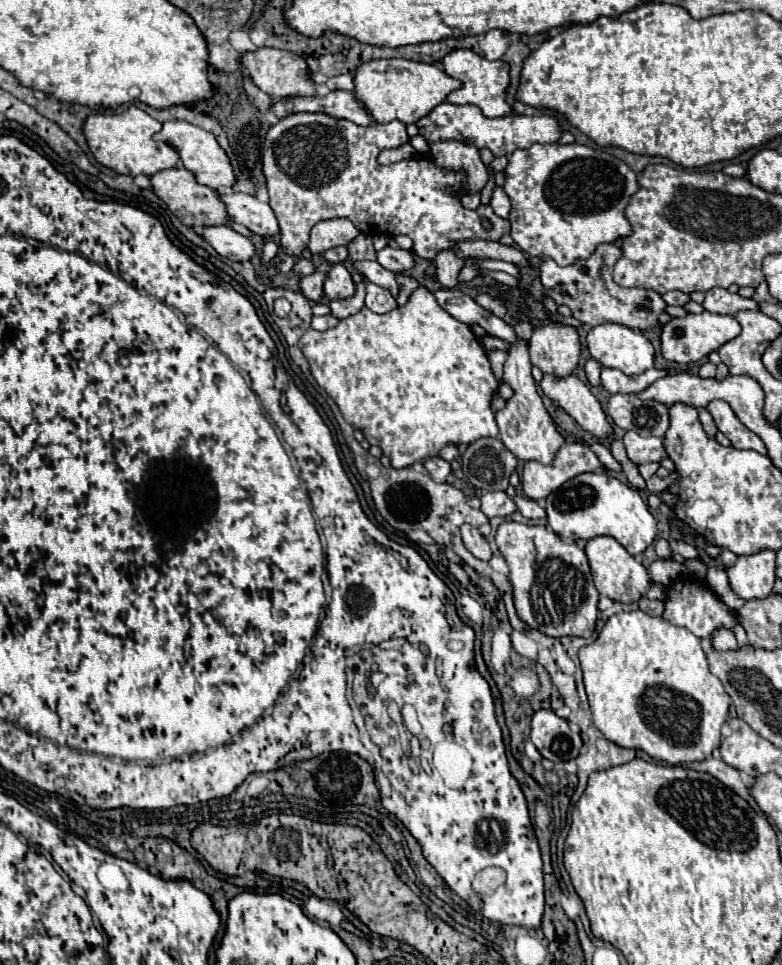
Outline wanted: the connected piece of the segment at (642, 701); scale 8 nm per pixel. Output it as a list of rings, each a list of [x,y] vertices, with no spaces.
[[[641,610],[621,612],[607,620],[593,644],[581,648],[579,660],[593,724],[617,746],[643,750],[653,760],[677,766],[705,760],[721,744],[721,726],[727,722],[729,696],[725,694],[721,680],[709,672],[701,640],[687,628],[673,626],[667,620],[653,618]]]

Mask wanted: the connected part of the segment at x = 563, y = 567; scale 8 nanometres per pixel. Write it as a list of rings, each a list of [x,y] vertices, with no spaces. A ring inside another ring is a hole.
[[[513,520],[497,528],[495,542],[509,566],[517,616],[529,628],[551,638],[589,638],[593,634],[597,622],[597,590],[585,550],[575,542],[563,542],[549,526],[527,526]]]

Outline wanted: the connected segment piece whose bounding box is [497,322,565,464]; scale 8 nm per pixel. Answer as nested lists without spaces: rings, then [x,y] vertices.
[[[519,322],[515,326],[515,334],[517,334],[517,342],[511,344],[509,350],[509,358],[505,362],[505,370],[503,370],[503,382],[509,384],[515,390],[515,396],[507,402],[507,406],[503,410],[497,412],[497,426],[499,426],[499,436],[505,444],[507,450],[511,450],[517,460],[529,462],[541,462],[541,464],[551,464],[557,448],[561,448],[561,444],[565,444],[563,436],[555,430],[553,420],[549,416],[549,412],[545,410],[541,396],[535,390],[535,380],[531,376],[531,362],[529,362],[529,350],[527,350],[527,342],[531,338],[531,324],[529,322]]]

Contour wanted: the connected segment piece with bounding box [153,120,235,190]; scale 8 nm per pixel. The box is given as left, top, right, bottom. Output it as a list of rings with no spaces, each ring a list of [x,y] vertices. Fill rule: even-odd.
[[[173,120],[173,122],[165,122],[163,128],[153,136],[155,140],[161,140],[165,144],[169,144],[171,148],[177,150],[183,166],[193,172],[195,180],[203,186],[209,186],[213,190],[217,188],[223,188],[223,186],[231,186],[235,176],[233,176],[233,168],[229,164],[229,158],[225,156],[225,152],[221,150],[221,146],[217,144],[215,136],[205,132],[203,128],[199,126],[193,126],[189,122],[183,122],[183,120]]]

